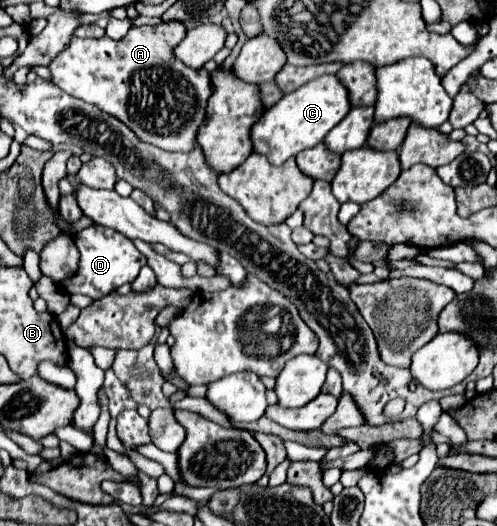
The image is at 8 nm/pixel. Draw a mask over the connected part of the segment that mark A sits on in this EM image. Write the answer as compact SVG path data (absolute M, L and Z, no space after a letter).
M176 21L160 23L156 27L130 27L126 37L114 41L110 37L102 39L78 39L72 37L70 45L48 65L52 73L52 81L64 89L66 93L96 105L98 109L104 109L106 113L112 113L114 117L120 117L142 141L152 143L166 151L188 151L196 143L196 131L204 121L206 101L210 97L210 75L200 69L188 69L186 65L180 65L176 57L172 57L172 49L184 39L186 27Z

